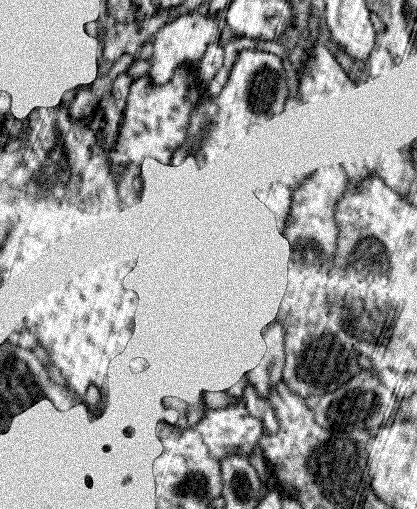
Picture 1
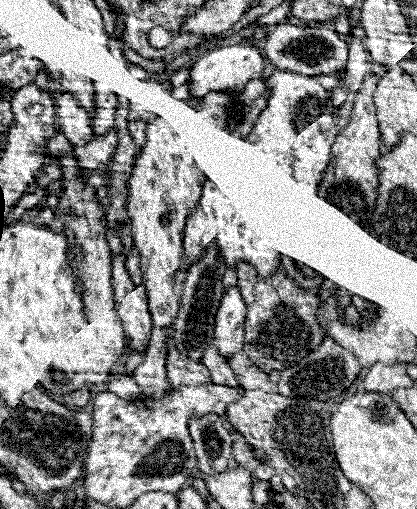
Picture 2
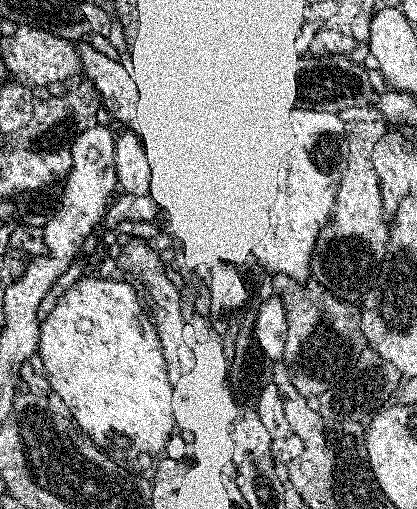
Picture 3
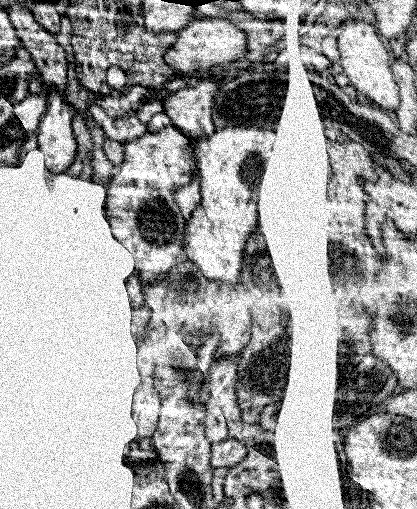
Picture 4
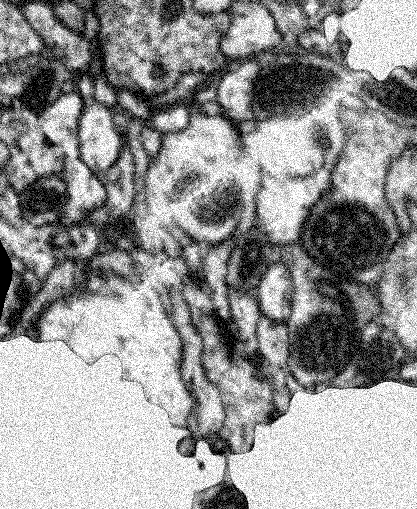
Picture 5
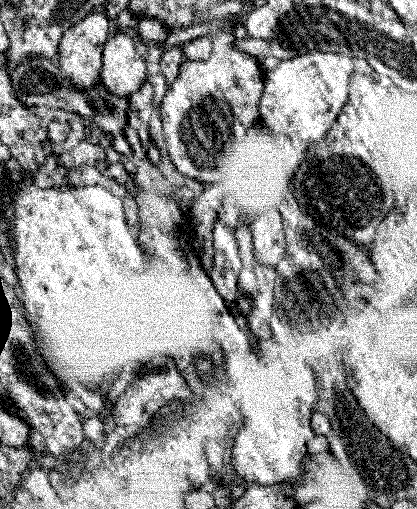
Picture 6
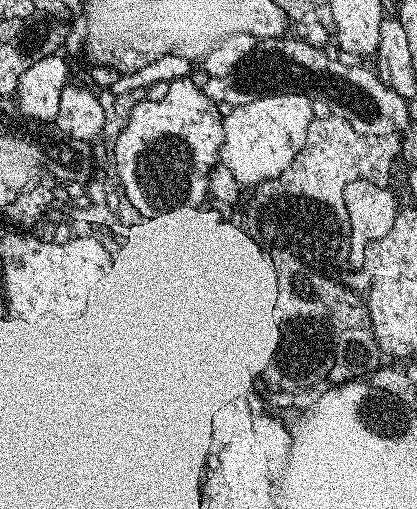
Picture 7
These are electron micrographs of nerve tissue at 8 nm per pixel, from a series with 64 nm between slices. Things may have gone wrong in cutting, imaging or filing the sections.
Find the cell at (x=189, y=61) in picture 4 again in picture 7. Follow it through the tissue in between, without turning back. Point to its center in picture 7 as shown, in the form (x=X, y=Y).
(x=251, y=11)

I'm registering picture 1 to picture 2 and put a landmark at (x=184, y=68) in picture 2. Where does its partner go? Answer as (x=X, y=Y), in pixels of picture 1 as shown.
(x=155, y=34)

